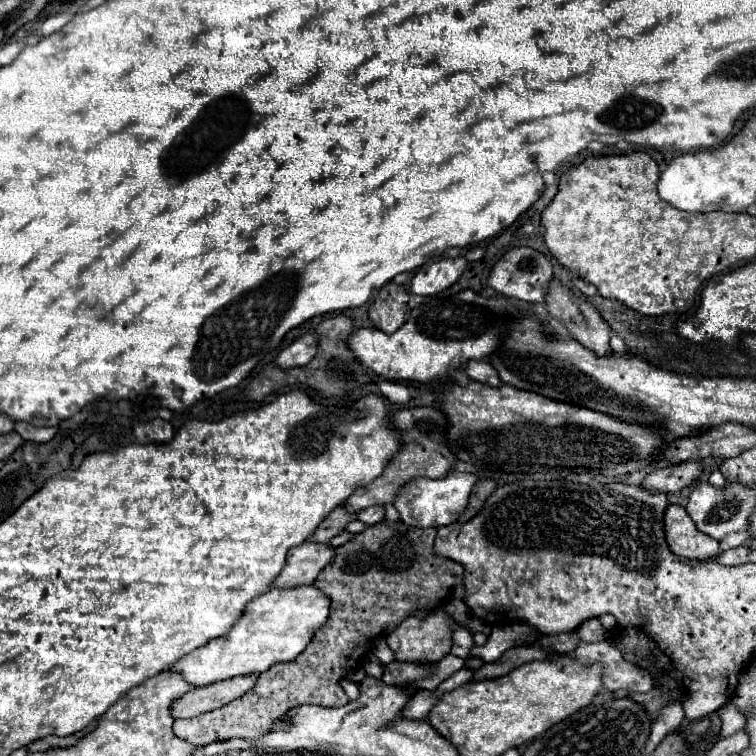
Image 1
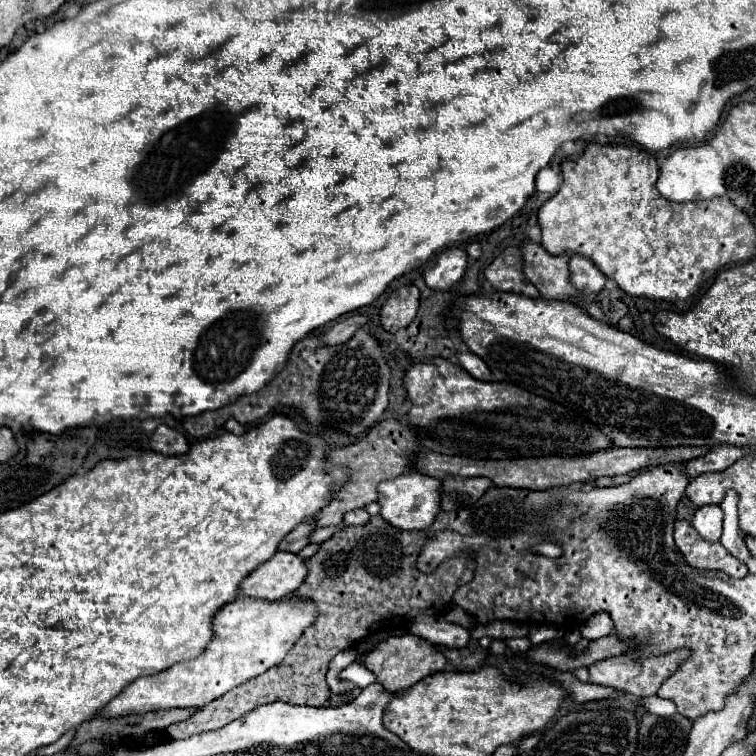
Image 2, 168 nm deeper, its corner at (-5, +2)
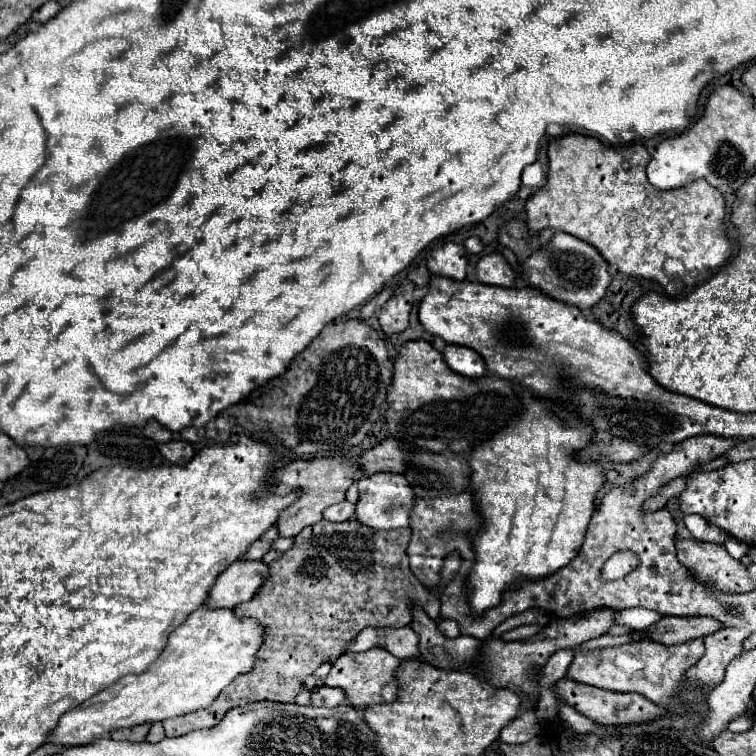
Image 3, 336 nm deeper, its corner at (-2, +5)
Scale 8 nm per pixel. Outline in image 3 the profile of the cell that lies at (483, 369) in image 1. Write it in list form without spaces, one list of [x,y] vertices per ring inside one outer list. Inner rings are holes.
[[[446,345],[444,357],[446,357],[448,367],[452,371],[460,373],[460,375],[478,379],[486,373],[484,359],[474,349],[468,349],[468,347],[462,347],[462,345]]]

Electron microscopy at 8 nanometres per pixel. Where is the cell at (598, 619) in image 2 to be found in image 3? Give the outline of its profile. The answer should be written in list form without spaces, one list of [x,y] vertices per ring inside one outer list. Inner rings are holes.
[[[626,609],[626,611],[614,613],[616,625],[622,625],[622,627],[628,627],[628,629],[634,629],[634,631],[642,631],[656,621],[658,621],[658,613],[648,611],[648,609]]]

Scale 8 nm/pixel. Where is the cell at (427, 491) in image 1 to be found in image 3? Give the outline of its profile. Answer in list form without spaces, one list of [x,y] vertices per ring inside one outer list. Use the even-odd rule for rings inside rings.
[[[374,473],[358,481],[360,501],[356,505],[356,519],[372,529],[398,529],[410,527],[410,511],[416,503],[412,485],[396,473]]]

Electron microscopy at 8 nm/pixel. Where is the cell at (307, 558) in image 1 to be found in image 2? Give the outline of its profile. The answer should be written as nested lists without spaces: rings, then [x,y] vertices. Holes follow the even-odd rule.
[[[277,552],[269,562],[263,562],[259,570],[253,570],[245,582],[241,582],[241,594],[261,600],[279,600],[295,592],[305,576],[305,560],[291,552]]]

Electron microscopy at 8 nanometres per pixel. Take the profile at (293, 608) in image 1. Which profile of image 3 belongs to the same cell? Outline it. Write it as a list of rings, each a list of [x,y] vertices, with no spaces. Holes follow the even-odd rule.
[[[200,607],[170,635],[164,653],[148,671],[126,675],[74,711],[68,711],[48,741],[64,747],[84,745],[104,737],[112,729],[134,727],[146,721],[156,723],[204,709],[214,703],[226,685],[254,667],[264,639],[266,627],[258,619],[238,617],[234,609]]]

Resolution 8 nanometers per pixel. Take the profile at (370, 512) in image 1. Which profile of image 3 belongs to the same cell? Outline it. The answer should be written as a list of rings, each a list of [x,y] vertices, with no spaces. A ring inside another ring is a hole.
[[[342,501],[342,503],[338,503],[338,505],[330,505],[328,509],[326,509],[326,515],[324,515],[324,519],[328,519],[328,521],[332,521],[332,523],[340,523],[340,521],[348,521],[348,519],[352,519],[354,517],[354,505],[352,503],[348,503],[348,501]]]

